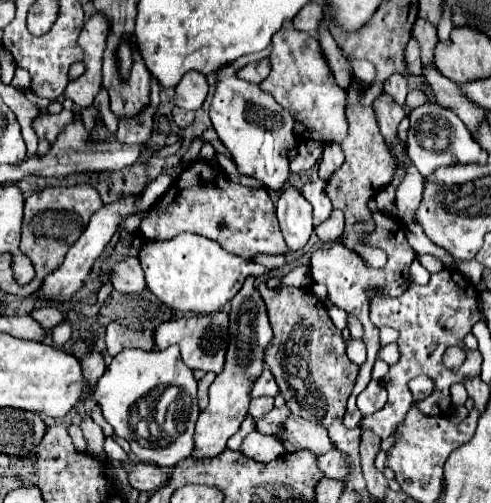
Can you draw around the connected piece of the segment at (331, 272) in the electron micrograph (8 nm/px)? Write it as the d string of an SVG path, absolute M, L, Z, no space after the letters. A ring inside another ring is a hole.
M384 213L384 247L382 249L388 255L388 263L382 269L374 269L374 267L366 265L364 259L360 255L356 255L354 249L348 249L342 241L336 241L332 245L324 245L322 249L314 251L312 257L310 257L310 275L312 275L312 279L316 283L324 283L328 287L328 299L334 305L342 307L348 315L354 315L364 325L364 343L366 343L366 349L368 349L368 359L360 367L360 375L358 375L358 381L356 381L356 389L352 391L352 395L348 399L346 413L342 417L342 423L348 429L356 429L358 427L358 421L362 419L362 413L356 407L356 397L370 383L370 371L372 371L372 365L376 361L376 353L380 351L380 329L376 325L372 325L372 321L370 321L370 313L368 313L370 301L368 301L368 295L366 293L370 289L376 289L380 293L390 297L402 295L406 291L406 287L408 287L410 263L416 259L416 253L414 253L414 249L410 247L408 239L406 239L402 221L398 223L398 219L394 215L386 215L386 213ZM398 229L400 229L400 239L398 239Z

